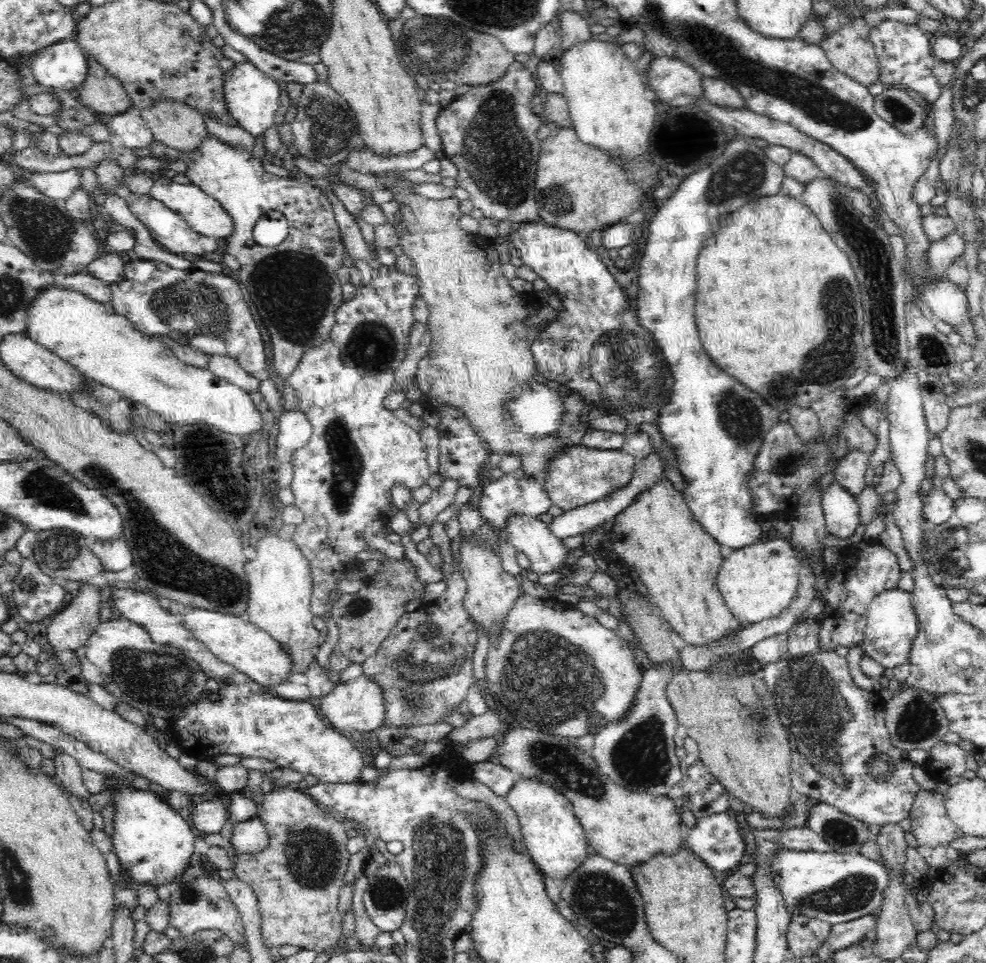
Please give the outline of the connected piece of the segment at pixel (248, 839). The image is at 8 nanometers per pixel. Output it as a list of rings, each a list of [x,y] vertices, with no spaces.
[[[259,816],[246,821],[234,821],[231,844],[246,854],[256,854],[269,845],[269,834]]]

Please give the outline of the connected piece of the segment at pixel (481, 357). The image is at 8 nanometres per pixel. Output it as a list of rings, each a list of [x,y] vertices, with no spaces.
[[[388,175],[380,183],[392,192],[392,200],[401,204],[399,213],[405,225],[398,234],[399,245],[413,261],[415,277],[420,282],[420,295],[430,311],[425,325],[432,335],[432,342],[426,356],[418,362],[415,374],[421,392],[464,410],[471,425],[481,434],[480,438],[486,440],[490,450],[512,450],[512,455],[522,459],[522,468],[518,473],[544,485],[550,462],[569,446],[581,444],[582,437],[590,428],[590,406],[580,393],[538,374],[531,346],[536,334],[544,330],[544,323],[539,327],[530,327],[525,322],[537,308],[528,306],[525,294],[516,292],[510,286],[510,280],[502,275],[500,260],[493,248],[496,239],[466,233],[460,227],[461,200],[424,198],[412,189],[413,183],[410,180],[399,175]]]

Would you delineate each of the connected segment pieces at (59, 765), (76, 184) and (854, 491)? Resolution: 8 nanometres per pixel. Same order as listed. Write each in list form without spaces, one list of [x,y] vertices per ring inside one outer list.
[[[54,747],[54,761],[56,779],[61,782],[61,786],[67,787],[67,794],[78,796],[80,800],[88,800],[92,793],[85,790],[83,779],[83,768],[79,762],[69,754],[64,754],[59,747]]]
[[[69,168],[60,172],[36,172],[30,178],[30,184],[47,197],[66,200],[72,190],[78,190],[80,186],[80,169]]]
[[[850,452],[844,456],[841,465],[836,469],[836,481],[845,487],[845,490],[858,500],[861,492],[866,487],[864,481],[866,472],[866,458],[861,452]]]

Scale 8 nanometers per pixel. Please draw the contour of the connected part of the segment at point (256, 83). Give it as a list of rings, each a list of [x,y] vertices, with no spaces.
[[[240,62],[225,72],[224,87],[222,87],[225,110],[233,120],[236,120],[236,124],[240,128],[254,137],[264,134],[265,130],[274,125],[276,112],[280,108],[278,99],[280,91],[280,86],[272,78],[248,62]]]

